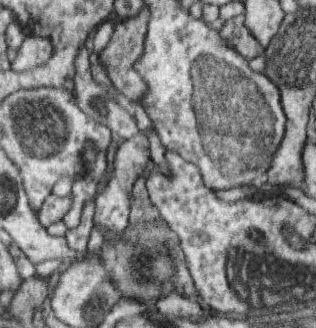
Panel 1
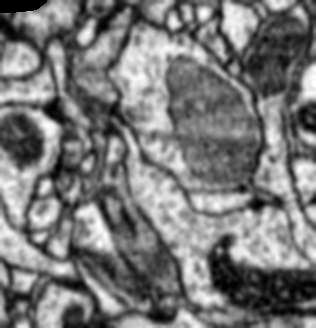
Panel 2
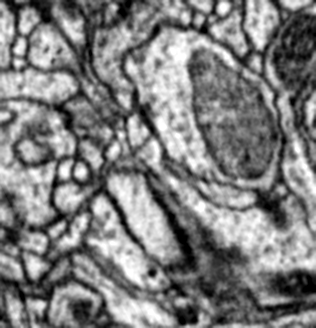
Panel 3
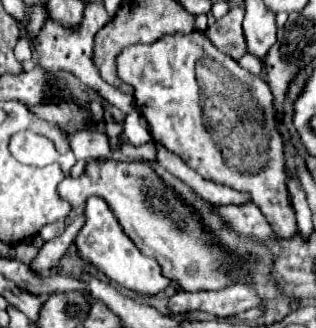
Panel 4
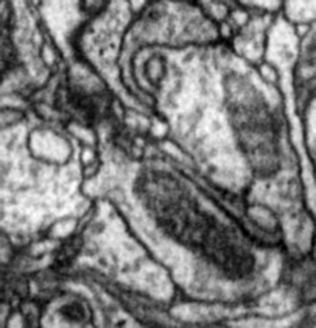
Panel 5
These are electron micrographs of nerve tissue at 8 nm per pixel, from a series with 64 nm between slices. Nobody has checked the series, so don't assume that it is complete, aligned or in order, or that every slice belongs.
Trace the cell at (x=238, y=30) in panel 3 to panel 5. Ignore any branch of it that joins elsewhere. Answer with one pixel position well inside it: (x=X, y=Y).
(x=250, y=43)

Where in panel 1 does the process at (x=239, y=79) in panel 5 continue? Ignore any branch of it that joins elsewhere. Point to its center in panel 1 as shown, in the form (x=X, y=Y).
(x=207, y=104)

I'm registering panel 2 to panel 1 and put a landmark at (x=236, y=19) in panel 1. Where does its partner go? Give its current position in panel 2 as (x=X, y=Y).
(x=213, y=25)

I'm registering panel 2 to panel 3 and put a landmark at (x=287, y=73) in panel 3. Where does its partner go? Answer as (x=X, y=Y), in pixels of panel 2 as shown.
(x=265, y=77)

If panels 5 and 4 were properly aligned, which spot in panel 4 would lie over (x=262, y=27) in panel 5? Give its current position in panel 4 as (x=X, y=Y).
(x=239, y=19)

